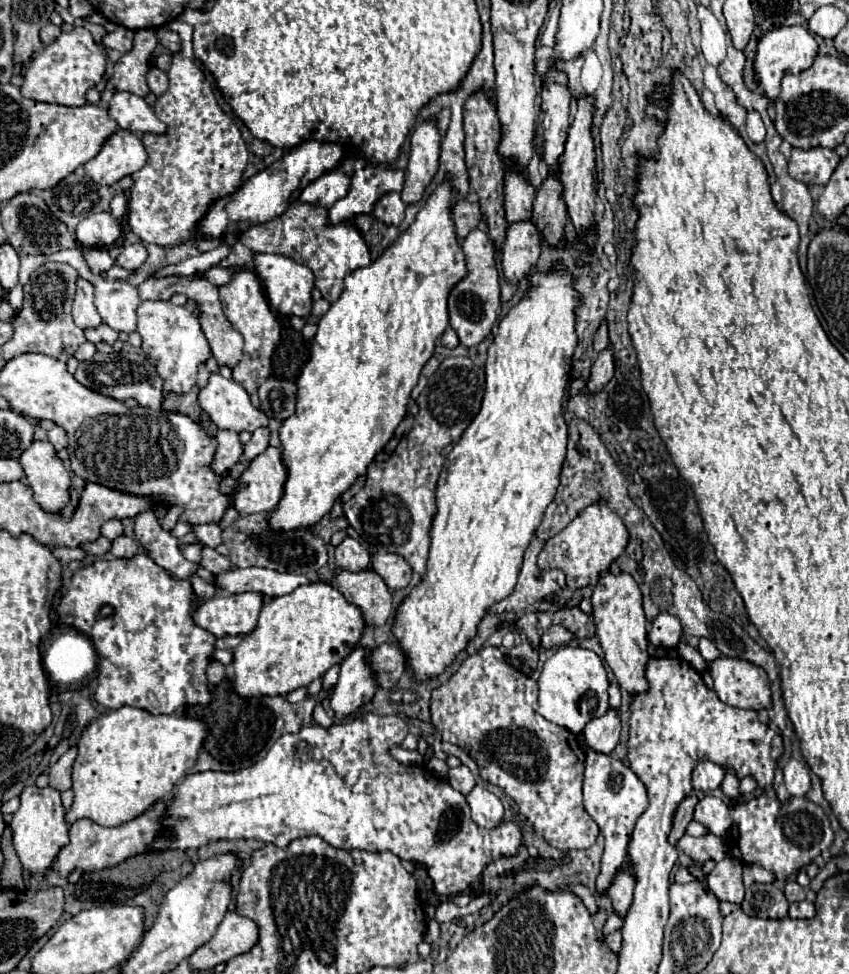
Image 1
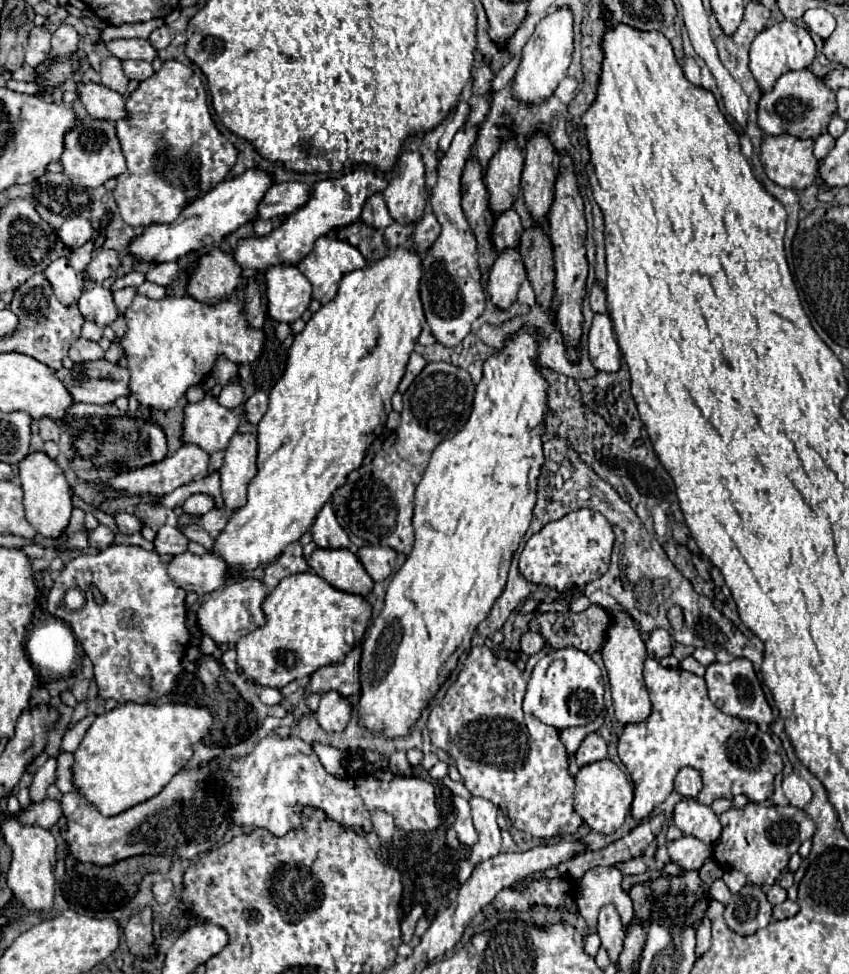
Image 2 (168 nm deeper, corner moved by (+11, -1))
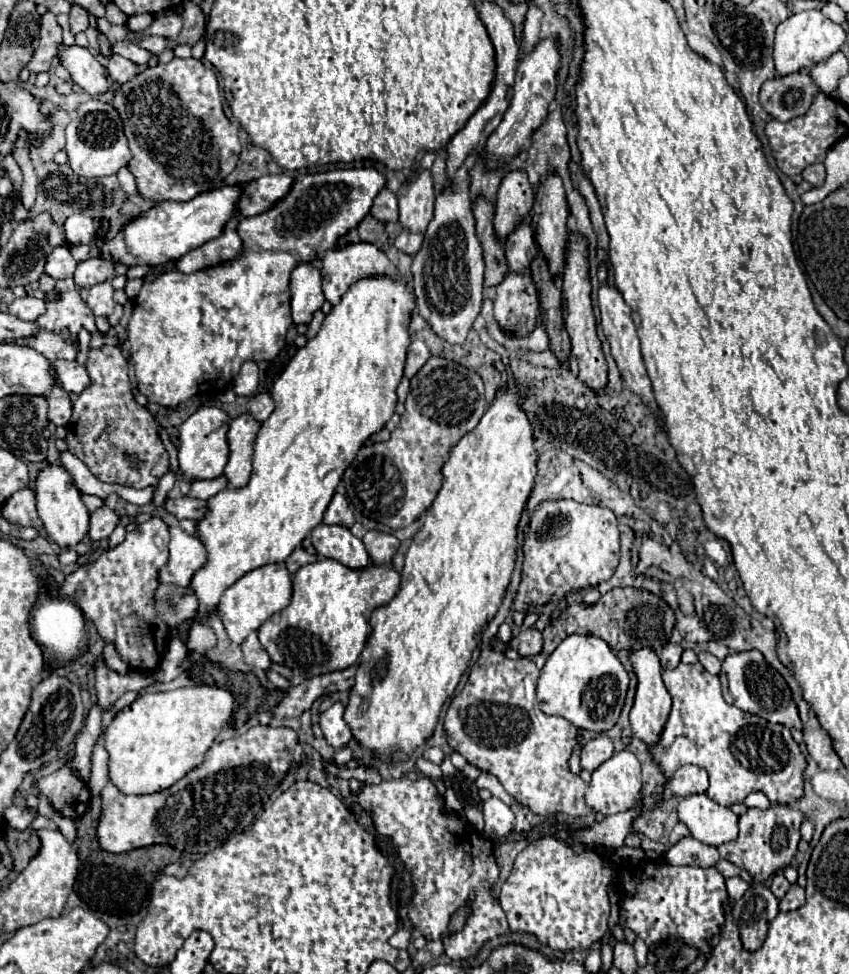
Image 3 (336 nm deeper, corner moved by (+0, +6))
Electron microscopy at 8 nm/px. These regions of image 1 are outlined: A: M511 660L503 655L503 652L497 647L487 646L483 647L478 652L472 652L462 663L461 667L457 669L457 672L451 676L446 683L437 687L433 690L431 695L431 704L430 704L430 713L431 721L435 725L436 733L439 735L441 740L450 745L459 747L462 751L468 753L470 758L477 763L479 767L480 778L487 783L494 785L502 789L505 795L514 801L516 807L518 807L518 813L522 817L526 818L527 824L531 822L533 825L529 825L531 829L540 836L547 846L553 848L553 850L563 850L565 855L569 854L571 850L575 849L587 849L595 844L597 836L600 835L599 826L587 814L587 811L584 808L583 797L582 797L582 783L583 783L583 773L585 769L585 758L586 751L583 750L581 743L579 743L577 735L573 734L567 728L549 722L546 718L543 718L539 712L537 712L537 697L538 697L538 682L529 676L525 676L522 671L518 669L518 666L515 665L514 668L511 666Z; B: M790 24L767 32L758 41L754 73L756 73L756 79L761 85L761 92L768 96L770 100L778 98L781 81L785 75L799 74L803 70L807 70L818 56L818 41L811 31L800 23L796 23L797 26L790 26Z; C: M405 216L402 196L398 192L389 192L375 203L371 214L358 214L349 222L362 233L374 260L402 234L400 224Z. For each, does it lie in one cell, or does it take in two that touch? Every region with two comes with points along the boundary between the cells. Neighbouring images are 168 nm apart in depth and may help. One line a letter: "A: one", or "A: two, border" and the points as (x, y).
A: one
B: one
C: two, border (372, 212), (376, 219), (399, 227)

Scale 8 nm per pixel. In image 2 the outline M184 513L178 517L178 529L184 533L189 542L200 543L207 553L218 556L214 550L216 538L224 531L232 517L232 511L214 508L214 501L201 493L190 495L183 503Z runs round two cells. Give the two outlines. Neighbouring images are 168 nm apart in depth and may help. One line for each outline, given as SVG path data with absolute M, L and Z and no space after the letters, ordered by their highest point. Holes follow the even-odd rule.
M201 493L190 495L186 502L183 503L182 509L190 517L200 517L214 508L214 501L208 495Z
M212 508L200 517L190 517L184 512L178 517L177 528L184 533L189 542L200 543L207 549L207 553L218 556L218 552L214 550L216 538L226 528L232 513L226 509Z

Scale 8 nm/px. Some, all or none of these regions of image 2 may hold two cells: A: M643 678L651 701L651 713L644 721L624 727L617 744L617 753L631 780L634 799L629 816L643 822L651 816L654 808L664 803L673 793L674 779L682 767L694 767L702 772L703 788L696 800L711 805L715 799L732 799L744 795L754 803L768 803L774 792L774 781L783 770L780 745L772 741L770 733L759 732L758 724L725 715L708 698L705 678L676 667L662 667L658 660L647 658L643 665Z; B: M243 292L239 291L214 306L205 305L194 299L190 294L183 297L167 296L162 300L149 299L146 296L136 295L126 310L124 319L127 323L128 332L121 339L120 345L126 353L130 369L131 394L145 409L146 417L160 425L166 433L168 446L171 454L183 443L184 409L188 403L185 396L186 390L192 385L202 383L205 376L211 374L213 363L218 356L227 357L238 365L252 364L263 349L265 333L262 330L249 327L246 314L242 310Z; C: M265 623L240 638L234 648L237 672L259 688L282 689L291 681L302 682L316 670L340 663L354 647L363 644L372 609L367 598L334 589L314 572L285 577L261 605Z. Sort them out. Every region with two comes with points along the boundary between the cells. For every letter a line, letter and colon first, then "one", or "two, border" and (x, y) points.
A: one
B: two, border (184, 396), (172, 408), (147, 407), (145, 409)
C: one

